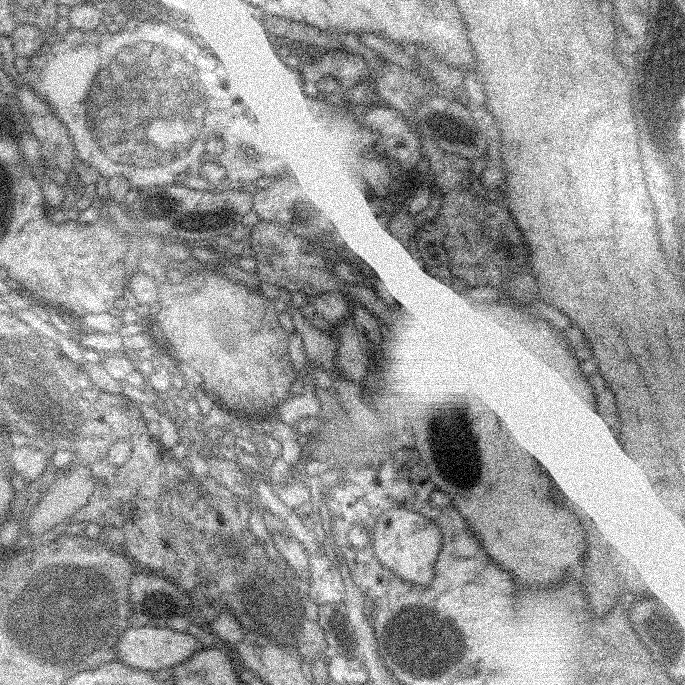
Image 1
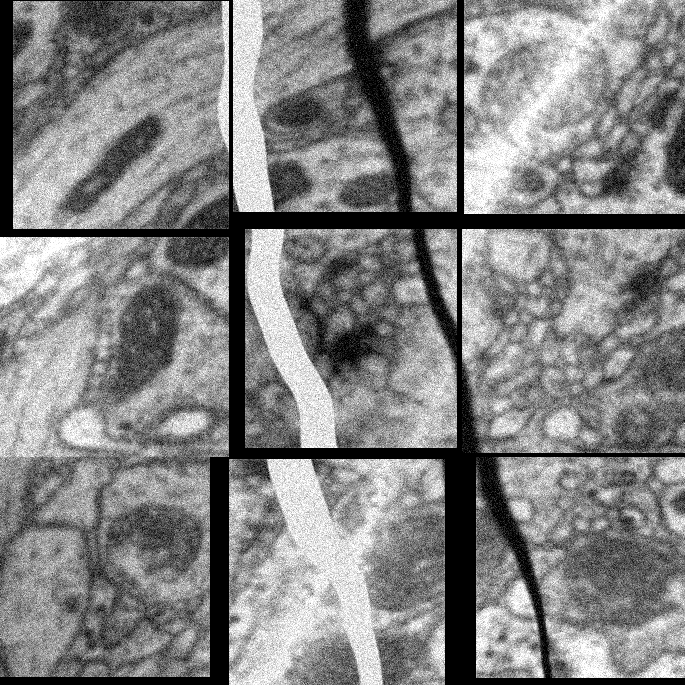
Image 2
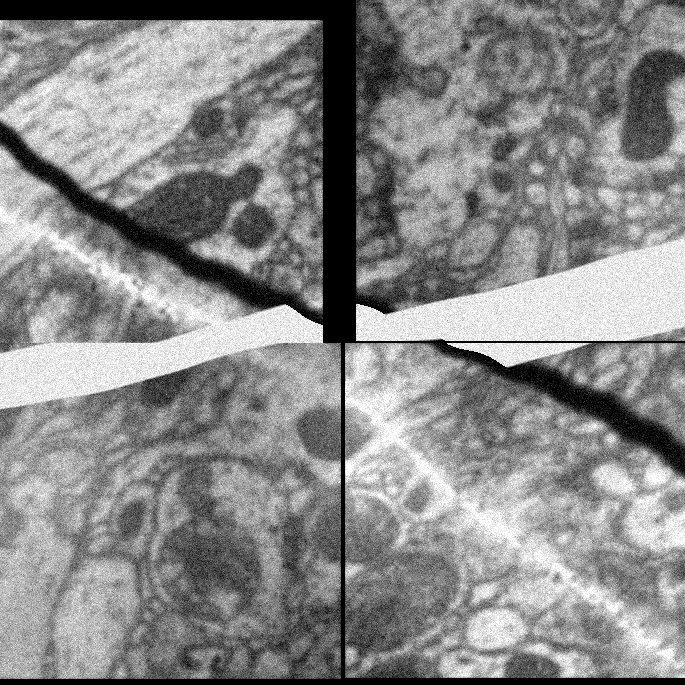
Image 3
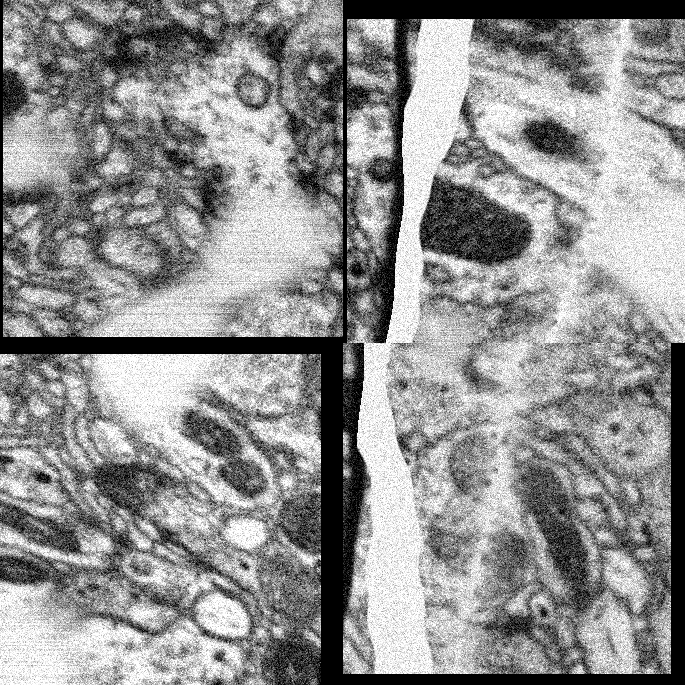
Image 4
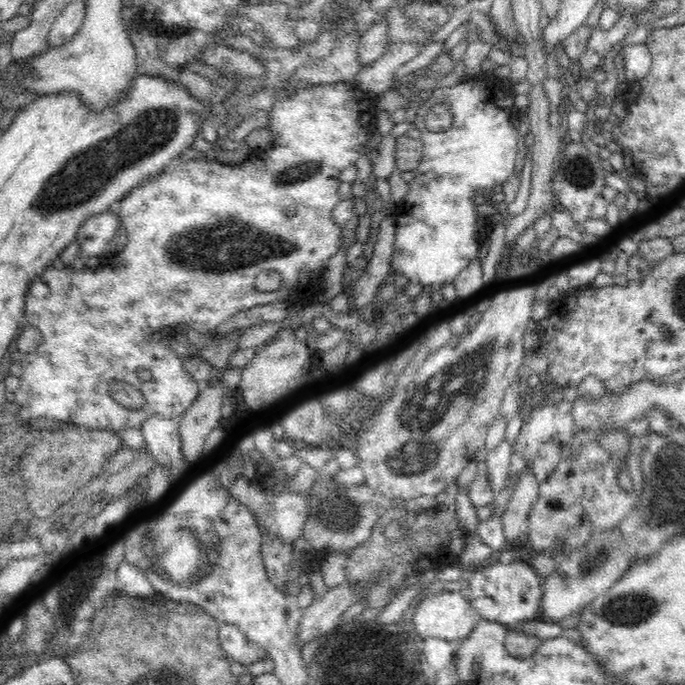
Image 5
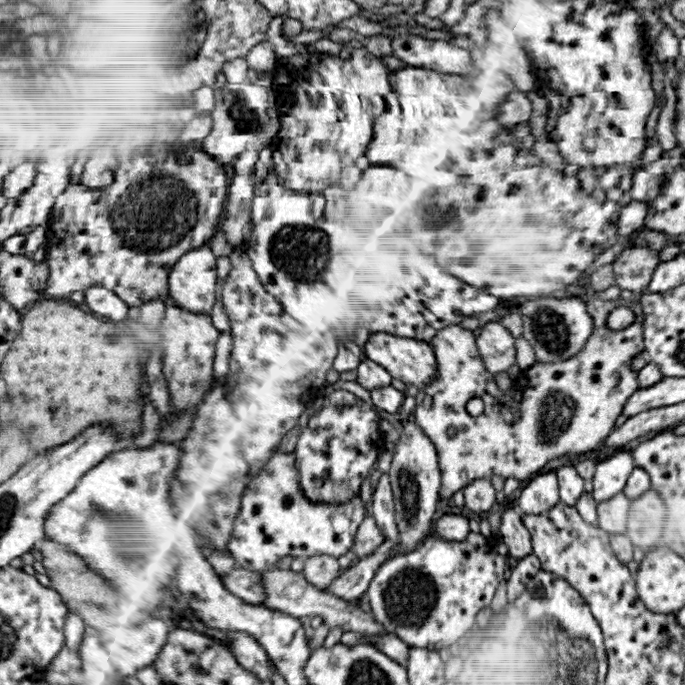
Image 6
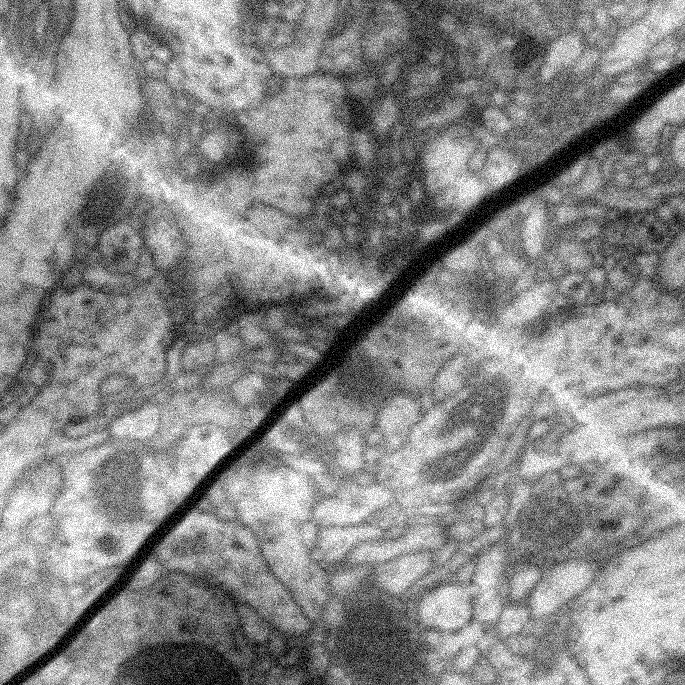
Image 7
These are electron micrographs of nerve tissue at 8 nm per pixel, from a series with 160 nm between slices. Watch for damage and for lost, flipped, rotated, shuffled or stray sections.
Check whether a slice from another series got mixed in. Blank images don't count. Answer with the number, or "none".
6

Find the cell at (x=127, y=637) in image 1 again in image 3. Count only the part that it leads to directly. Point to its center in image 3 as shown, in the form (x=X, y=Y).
(x=495, y=629)

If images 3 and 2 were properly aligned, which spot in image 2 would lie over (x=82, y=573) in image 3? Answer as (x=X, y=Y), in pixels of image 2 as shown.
(x=18, y=571)

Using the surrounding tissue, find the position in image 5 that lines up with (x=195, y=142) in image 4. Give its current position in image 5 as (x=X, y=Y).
(x=508, y=160)

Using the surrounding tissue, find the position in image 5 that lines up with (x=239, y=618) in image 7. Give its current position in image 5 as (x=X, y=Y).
(x=221, y=630)

